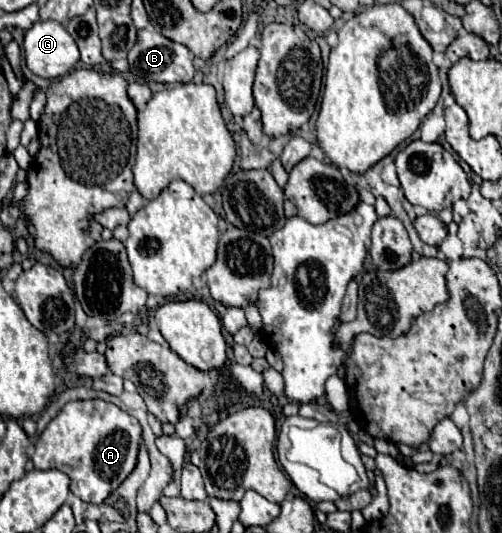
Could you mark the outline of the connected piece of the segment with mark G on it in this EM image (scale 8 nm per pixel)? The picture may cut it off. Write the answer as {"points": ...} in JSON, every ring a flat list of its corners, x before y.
{"points":[[36,21,24,35,24,59,34,75,56,79,78,63,80,53,58,21]]}

